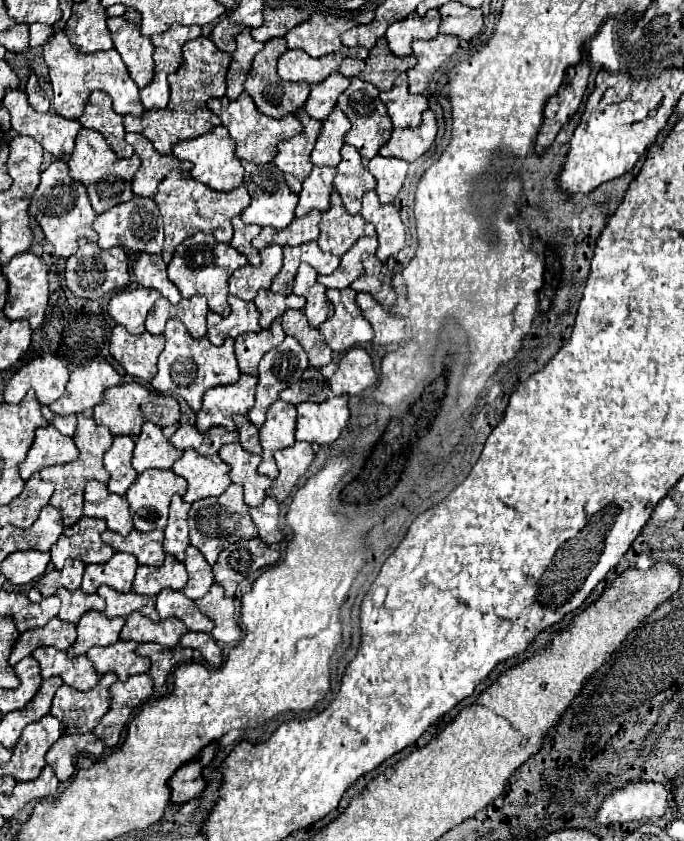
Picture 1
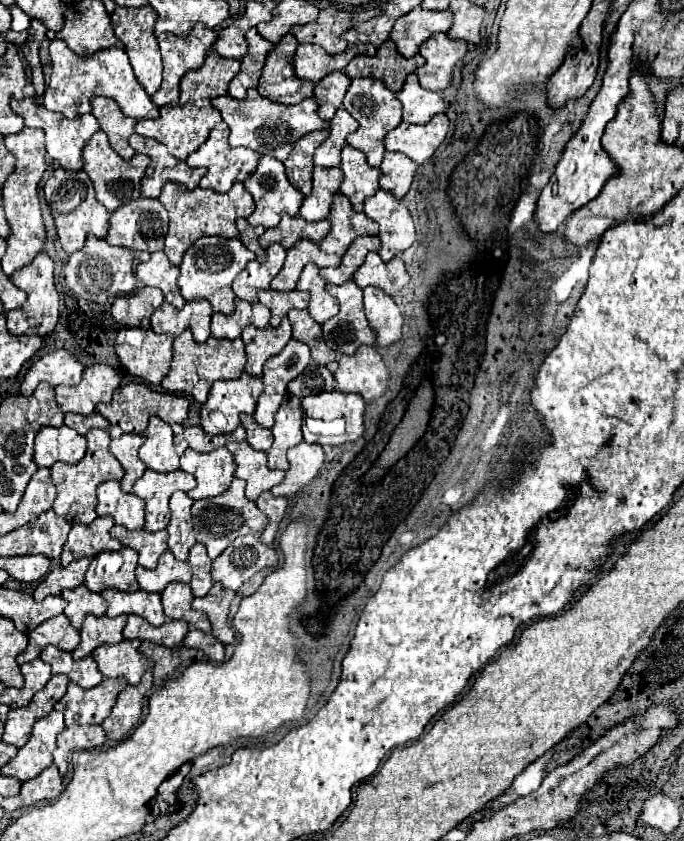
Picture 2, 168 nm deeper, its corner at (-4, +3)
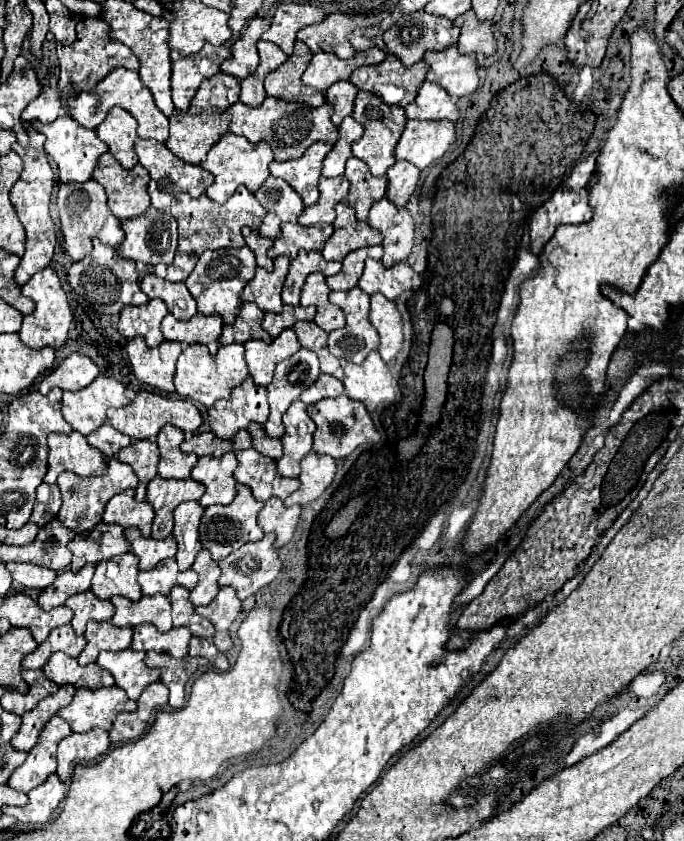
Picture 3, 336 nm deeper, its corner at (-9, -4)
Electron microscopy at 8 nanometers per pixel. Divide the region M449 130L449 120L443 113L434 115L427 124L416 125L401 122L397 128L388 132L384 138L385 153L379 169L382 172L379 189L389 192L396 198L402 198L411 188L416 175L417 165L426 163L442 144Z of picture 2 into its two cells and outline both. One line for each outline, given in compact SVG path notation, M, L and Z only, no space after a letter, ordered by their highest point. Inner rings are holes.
M443 113L434 115L427 124L401 122L384 138L385 151L406 154L414 163L426 163L442 144L449 130L449 120Z
M385 151L379 169L382 172L379 189L400 199L411 188L410 185L416 175L417 164L406 154Z

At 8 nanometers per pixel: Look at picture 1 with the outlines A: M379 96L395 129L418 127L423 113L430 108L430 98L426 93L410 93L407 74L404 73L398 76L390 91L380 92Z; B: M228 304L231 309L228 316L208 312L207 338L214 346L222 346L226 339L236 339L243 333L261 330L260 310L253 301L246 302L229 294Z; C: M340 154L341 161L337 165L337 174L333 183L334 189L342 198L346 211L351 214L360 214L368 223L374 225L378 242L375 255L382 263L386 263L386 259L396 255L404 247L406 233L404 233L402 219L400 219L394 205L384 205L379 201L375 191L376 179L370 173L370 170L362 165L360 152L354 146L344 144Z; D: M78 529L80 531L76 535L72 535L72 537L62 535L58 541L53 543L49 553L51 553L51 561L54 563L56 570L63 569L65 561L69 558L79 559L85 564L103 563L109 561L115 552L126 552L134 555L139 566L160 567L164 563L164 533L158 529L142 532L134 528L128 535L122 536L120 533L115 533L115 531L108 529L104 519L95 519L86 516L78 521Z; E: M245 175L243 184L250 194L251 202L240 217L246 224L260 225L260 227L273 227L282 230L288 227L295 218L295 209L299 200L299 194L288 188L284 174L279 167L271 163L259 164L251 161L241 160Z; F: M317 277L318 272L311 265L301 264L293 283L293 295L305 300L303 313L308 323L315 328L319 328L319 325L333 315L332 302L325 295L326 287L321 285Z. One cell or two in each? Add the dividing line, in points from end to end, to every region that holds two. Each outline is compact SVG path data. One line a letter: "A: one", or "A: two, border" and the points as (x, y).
A: one
B: one
C: two, border (374, 190), (368, 190), (361, 197), (359, 213)
D: two, border (107, 528), (101, 533), (100, 537), (115, 551)
E: one
F: one

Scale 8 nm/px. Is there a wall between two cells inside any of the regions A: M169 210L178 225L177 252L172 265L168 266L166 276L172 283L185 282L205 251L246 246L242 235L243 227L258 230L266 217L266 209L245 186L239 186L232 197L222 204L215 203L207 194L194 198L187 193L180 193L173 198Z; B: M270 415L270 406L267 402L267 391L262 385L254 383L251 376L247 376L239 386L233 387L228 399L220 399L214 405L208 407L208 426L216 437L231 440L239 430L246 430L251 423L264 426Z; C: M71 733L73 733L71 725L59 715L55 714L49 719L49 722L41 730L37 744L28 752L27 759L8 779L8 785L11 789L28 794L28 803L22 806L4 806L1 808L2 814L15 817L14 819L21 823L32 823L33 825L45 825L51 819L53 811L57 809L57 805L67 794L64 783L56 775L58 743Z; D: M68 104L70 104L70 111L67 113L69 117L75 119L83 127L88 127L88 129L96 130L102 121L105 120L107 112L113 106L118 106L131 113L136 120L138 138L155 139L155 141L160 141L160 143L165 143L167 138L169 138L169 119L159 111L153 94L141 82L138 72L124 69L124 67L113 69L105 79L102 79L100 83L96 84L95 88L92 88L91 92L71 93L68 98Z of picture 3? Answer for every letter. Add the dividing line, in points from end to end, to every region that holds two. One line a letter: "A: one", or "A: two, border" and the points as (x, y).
A: one
B: one
C: two, border (55, 774), (51, 774), (28, 794)
D: one

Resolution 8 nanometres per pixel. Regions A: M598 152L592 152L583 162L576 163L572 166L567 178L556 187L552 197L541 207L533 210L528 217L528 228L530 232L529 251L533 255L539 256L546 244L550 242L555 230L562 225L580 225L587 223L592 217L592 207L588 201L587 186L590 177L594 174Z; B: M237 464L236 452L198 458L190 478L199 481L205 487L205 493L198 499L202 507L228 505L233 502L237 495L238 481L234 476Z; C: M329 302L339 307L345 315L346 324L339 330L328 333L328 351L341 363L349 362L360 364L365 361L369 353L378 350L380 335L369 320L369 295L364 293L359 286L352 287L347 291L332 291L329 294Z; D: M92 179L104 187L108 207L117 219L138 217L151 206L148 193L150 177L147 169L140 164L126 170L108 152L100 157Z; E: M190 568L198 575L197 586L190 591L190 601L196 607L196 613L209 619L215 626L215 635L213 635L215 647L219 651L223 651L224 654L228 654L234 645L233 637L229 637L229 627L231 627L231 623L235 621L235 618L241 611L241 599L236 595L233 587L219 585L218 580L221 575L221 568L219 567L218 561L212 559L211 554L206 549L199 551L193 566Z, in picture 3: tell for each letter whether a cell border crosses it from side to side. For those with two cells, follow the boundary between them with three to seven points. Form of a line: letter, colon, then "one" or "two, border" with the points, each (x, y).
A: one
B: one
C: one
D: one
E: two, border (219, 585), (215, 596), (206, 605), (199, 605), (196, 608)

